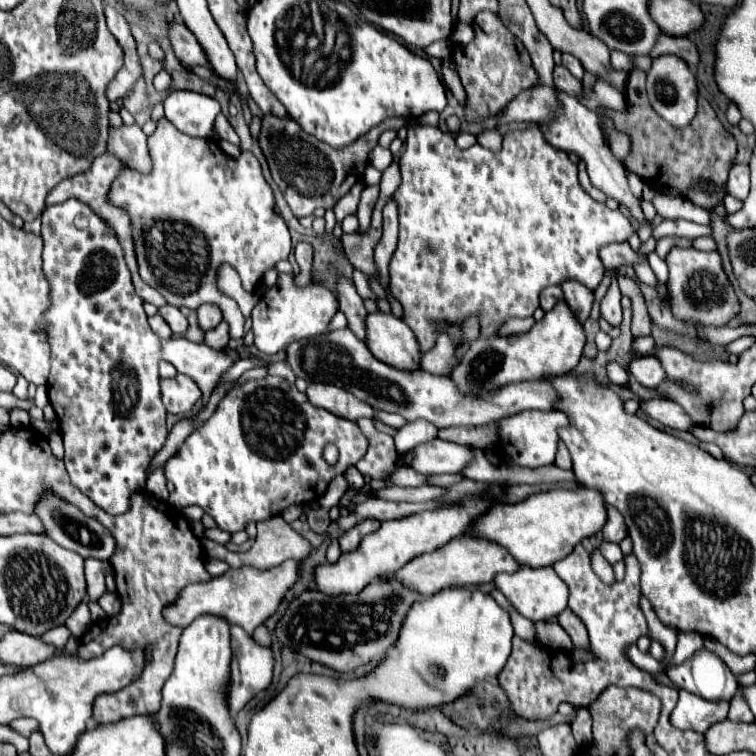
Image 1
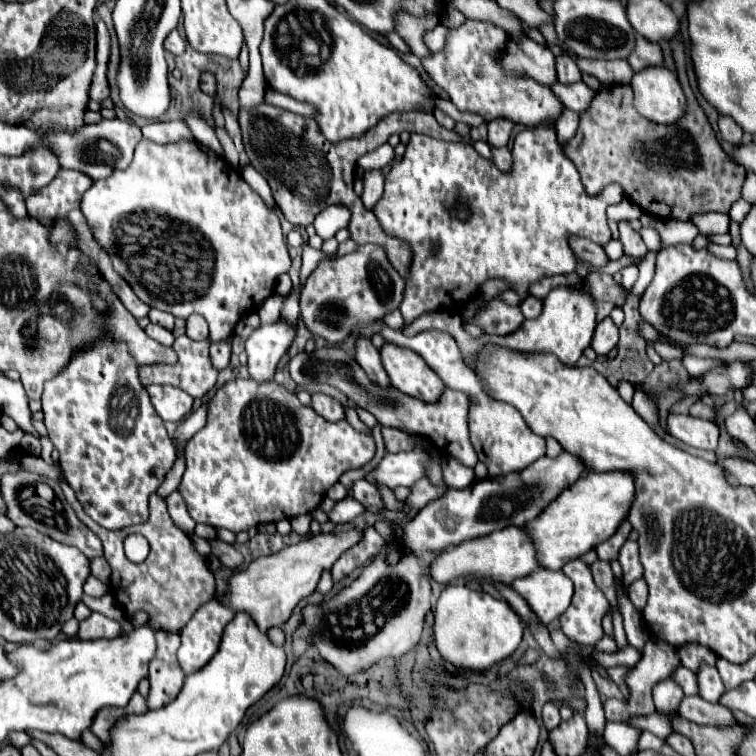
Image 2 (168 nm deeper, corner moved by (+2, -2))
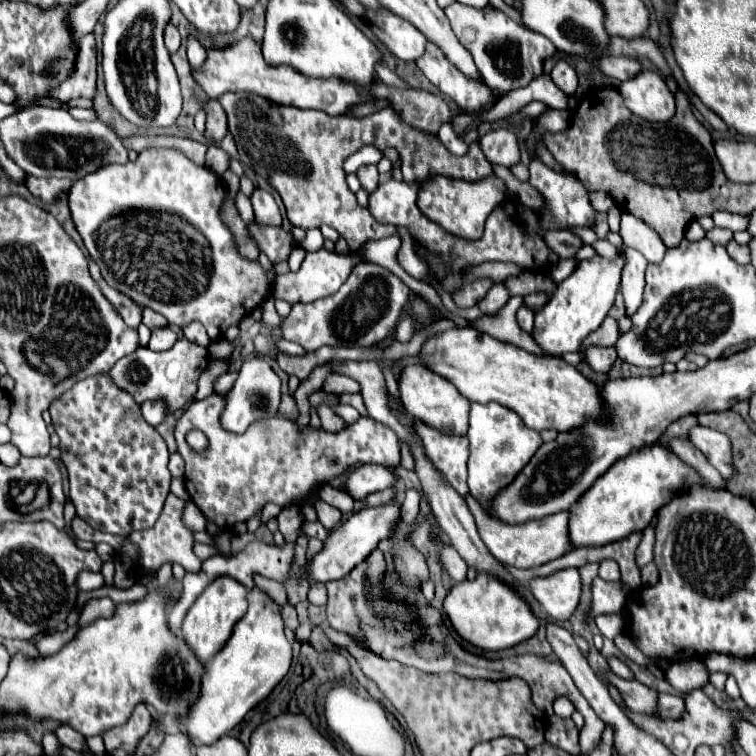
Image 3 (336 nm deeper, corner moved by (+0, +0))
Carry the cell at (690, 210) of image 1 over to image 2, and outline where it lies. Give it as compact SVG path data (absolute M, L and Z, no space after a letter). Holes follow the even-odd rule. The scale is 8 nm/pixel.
M707 213L707 215L693 215L691 221L697 225L699 233L727 233L729 231L729 215L725 213Z

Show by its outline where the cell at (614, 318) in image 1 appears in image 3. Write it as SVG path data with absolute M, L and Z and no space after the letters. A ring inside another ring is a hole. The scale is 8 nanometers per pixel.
M603 347L587 349L587 363L595 373L605 373L607 375L611 371L615 359L617 359L617 355L615 355L613 347L609 347L609 349L603 349Z

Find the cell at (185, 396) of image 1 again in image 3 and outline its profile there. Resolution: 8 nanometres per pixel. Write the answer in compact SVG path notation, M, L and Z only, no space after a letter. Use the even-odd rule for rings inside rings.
M157 401L157 403L145 403L141 407L141 413L145 415L145 421L149 421L149 425L153 425L153 427L157 427L167 417L165 407L163 407L161 401Z

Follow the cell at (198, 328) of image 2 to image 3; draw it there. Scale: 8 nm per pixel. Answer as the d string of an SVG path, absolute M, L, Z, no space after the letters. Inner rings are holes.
M197 321L185 325L185 327L183 327L183 335L185 335L189 341L197 343L197 345L203 345L203 347L209 345L209 337L207 337L207 333L205 333L205 327L203 327L201 323L197 323Z

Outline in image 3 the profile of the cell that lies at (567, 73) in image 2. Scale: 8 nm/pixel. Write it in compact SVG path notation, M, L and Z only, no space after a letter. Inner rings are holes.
M557 61L551 69L551 79L553 83L565 93L565 95L573 95L577 89L577 73L573 67L569 67L565 61Z

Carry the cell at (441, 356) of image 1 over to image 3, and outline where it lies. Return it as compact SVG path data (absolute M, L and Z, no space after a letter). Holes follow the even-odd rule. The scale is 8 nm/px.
M471 403L471 417L469 417L469 491L475 501L483 507L483 511L491 511L493 497L513 481L513 477L529 463L533 453L541 447L541 435L533 429L527 429L523 421L511 411L501 405L479 405ZM489 493L489 497L483 497Z

